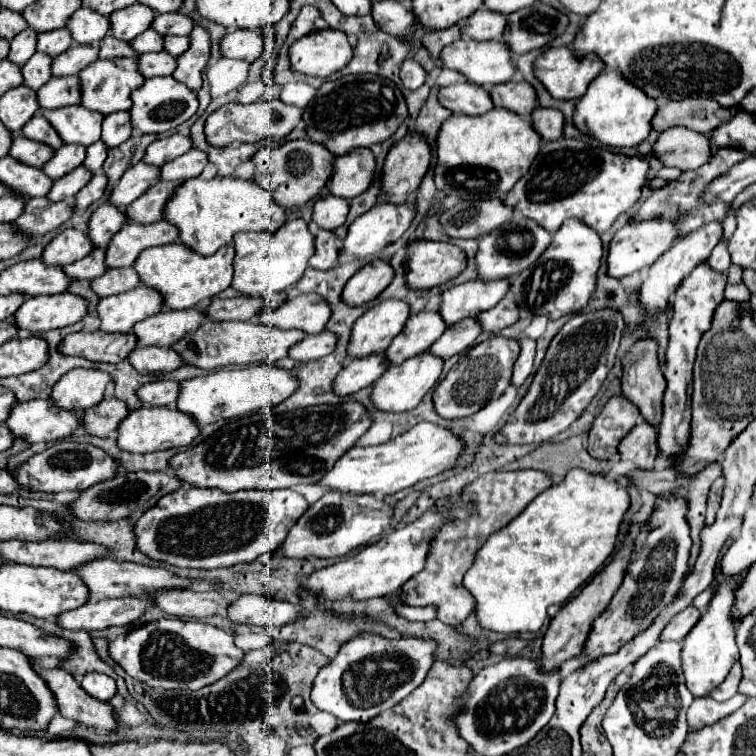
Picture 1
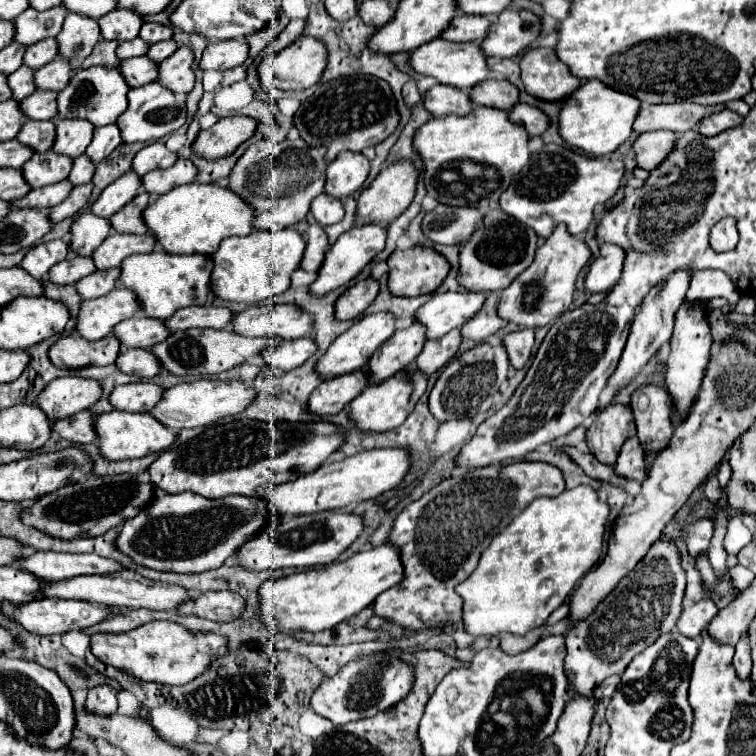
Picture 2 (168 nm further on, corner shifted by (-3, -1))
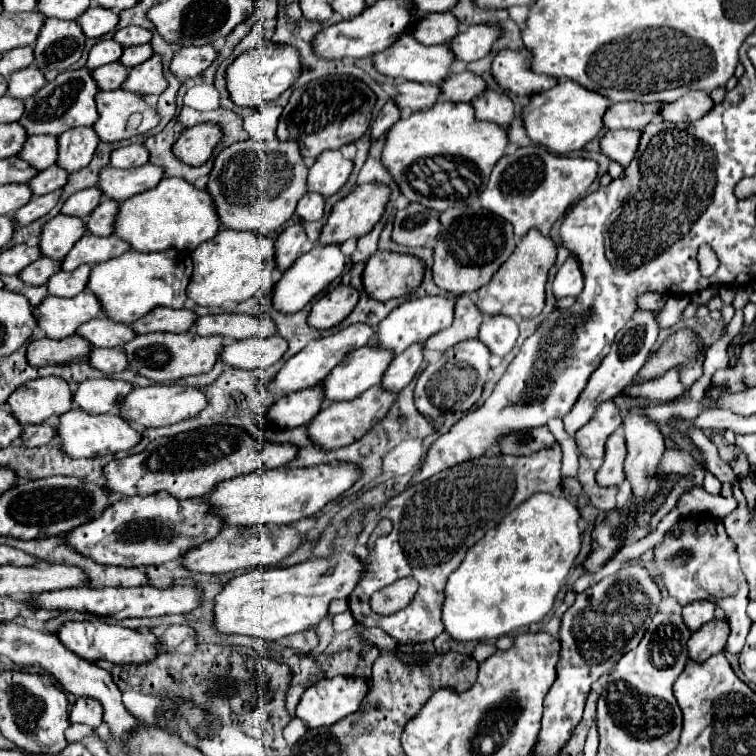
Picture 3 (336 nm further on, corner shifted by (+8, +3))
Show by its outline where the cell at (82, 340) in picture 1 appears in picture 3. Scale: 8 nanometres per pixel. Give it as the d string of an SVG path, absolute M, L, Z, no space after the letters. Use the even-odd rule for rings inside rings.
M74 334L64 340L50 340L50 338L32 340L26 350L26 360L28 360L28 364L40 368L40 366L66 364L74 358L86 360L88 354L90 354L88 340Z

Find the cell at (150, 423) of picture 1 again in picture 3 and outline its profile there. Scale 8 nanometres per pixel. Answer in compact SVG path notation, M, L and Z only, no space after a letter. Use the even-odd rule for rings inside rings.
M74 408L60 416L56 426L56 438L60 438L60 448L66 456L94 458L132 448L134 444L140 442L140 432L130 428L126 420L120 420L118 414L86 414L80 412L80 408Z

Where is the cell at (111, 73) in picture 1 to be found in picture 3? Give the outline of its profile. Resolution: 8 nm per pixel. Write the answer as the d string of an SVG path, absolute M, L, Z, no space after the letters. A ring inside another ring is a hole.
M86 68L66 70L56 76L56 80L44 84L34 96L24 100L24 114L18 120L28 136L52 134L58 136L68 128L92 126L96 122L96 82Z

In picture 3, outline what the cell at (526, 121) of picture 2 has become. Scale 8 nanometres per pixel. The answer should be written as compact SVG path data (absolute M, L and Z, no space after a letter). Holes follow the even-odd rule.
M486 90L472 100L478 120L494 122L506 128L514 118L514 104L506 94L498 94L494 90Z

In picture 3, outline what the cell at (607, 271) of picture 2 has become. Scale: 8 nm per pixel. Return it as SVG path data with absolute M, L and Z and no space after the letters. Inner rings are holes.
M570 256L554 276L554 282L552 282L554 298L556 300L566 298L566 296L576 298L582 292L582 286L584 286L584 278L580 276L580 268L576 264L576 258Z

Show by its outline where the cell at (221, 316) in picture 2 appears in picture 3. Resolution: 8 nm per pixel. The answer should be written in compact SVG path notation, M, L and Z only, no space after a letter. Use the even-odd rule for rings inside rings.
M154 308L148 316L130 324L134 334L150 332L186 332L192 328L196 314L190 310L172 310L172 308Z

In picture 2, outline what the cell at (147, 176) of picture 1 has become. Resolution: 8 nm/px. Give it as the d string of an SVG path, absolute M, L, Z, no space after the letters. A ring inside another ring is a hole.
M137 172L123 174L119 180L115 180L115 184L109 184L103 190L103 194L91 206L91 212L103 218L111 218L115 212L119 212L137 196L139 188L141 188L141 176Z

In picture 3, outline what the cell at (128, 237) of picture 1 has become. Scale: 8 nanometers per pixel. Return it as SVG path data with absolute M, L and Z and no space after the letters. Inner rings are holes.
M84 234L68 252L68 256L62 260L62 270L72 272L74 268L78 268L80 264L98 264L98 262L106 262L110 258L122 256L124 252L128 252L130 246L112 236L106 238L98 238L92 234Z

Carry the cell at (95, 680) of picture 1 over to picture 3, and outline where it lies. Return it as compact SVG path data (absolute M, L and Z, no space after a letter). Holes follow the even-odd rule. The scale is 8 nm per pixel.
M78 698L70 710L70 722L72 724L86 724L92 730L98 730L102 724L102 708L96 700Z

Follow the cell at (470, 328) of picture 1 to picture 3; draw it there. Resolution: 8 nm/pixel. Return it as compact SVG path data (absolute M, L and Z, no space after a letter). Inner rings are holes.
M414 344L412 348L408 348L408 352L402 352L390 362L388 370L382 376L380 386L388 392L400 392L410 384L420 364L422 364L422 344Z

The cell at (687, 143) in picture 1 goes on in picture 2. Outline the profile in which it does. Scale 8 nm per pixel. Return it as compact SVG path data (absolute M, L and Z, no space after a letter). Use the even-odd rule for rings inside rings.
M671 130L641 134L633 144L633 150L637 154L637 166L643 170L655 170L675 150L675 142L677 136Z

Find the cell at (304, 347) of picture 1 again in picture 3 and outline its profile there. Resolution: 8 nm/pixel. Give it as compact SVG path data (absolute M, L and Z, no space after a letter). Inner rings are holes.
M280 336L246 338L246 340L234 340L224 344L220 350L220 360L232 368L256 370L256 368L268 368L276 364L286 350L288 344L284 344Z

